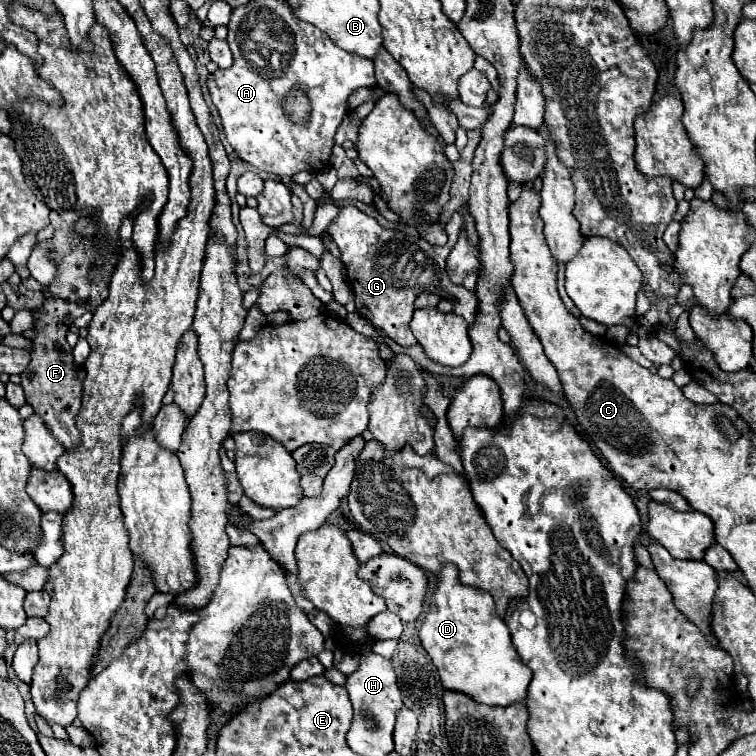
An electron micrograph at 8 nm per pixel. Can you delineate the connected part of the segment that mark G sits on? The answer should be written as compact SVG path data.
M353 205L341 207L339 217L333 219L327 229L341 249L341 261L355 295L357 311L375 327L381 327L401 347L411 347L417 343L409 329L409 321L413 317L413 301L425 291L437 293L441 299L453 299L453 313L465 317L469 325L475 323L479 309L475 291L451 283L445 271L445 259L455 243L453 237L445 247L433 247L421 239L415 229L385 229Z

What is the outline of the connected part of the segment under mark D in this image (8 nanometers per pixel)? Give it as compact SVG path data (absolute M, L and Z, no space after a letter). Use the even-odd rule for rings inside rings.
M449 563L439 569L437 585L429 597L429 607L419 629L421 645L431 655L441 685L485 705L507 707L515 701L525 701L531 669L521 663L511 643L511 633L497 615L495 599L483 589L463 585L457 573L459 569Z

